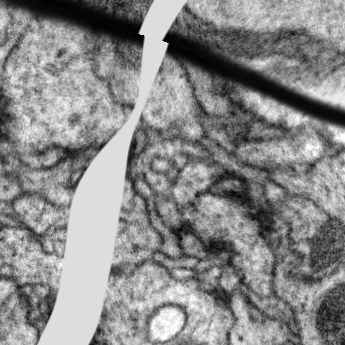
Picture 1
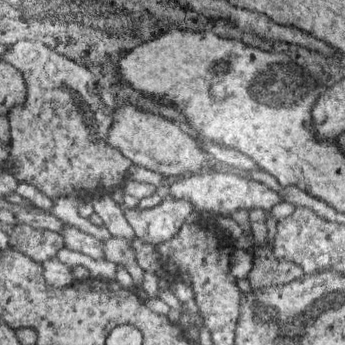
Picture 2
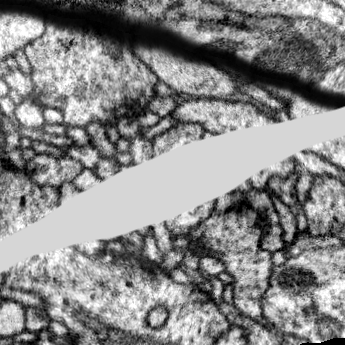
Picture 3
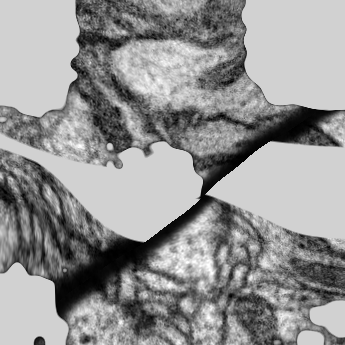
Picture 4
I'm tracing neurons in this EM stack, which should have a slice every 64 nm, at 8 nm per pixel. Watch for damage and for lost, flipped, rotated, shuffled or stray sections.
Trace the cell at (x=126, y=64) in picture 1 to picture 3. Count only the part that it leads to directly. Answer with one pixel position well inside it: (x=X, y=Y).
(x=181, y=68)

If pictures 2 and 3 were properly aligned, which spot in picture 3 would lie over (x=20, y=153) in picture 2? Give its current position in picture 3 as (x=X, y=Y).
(x=40, y=79)

